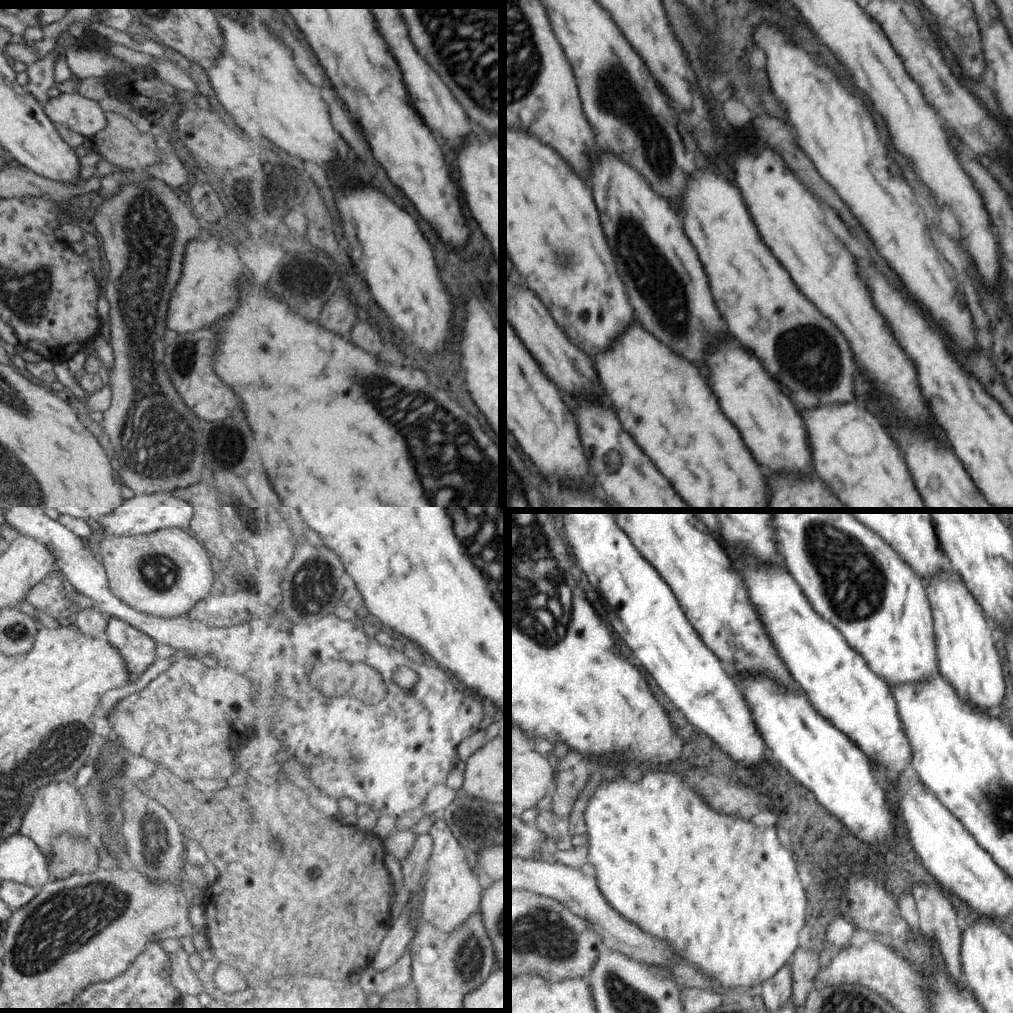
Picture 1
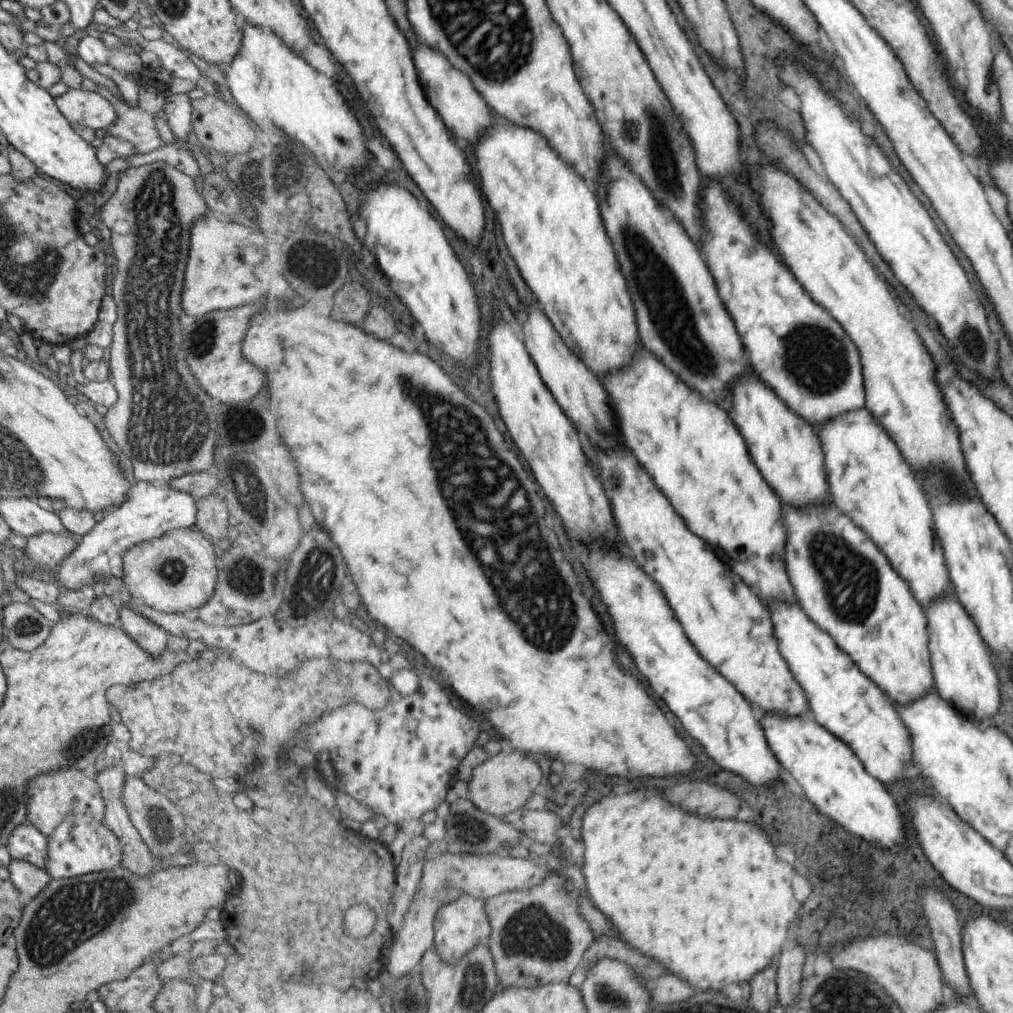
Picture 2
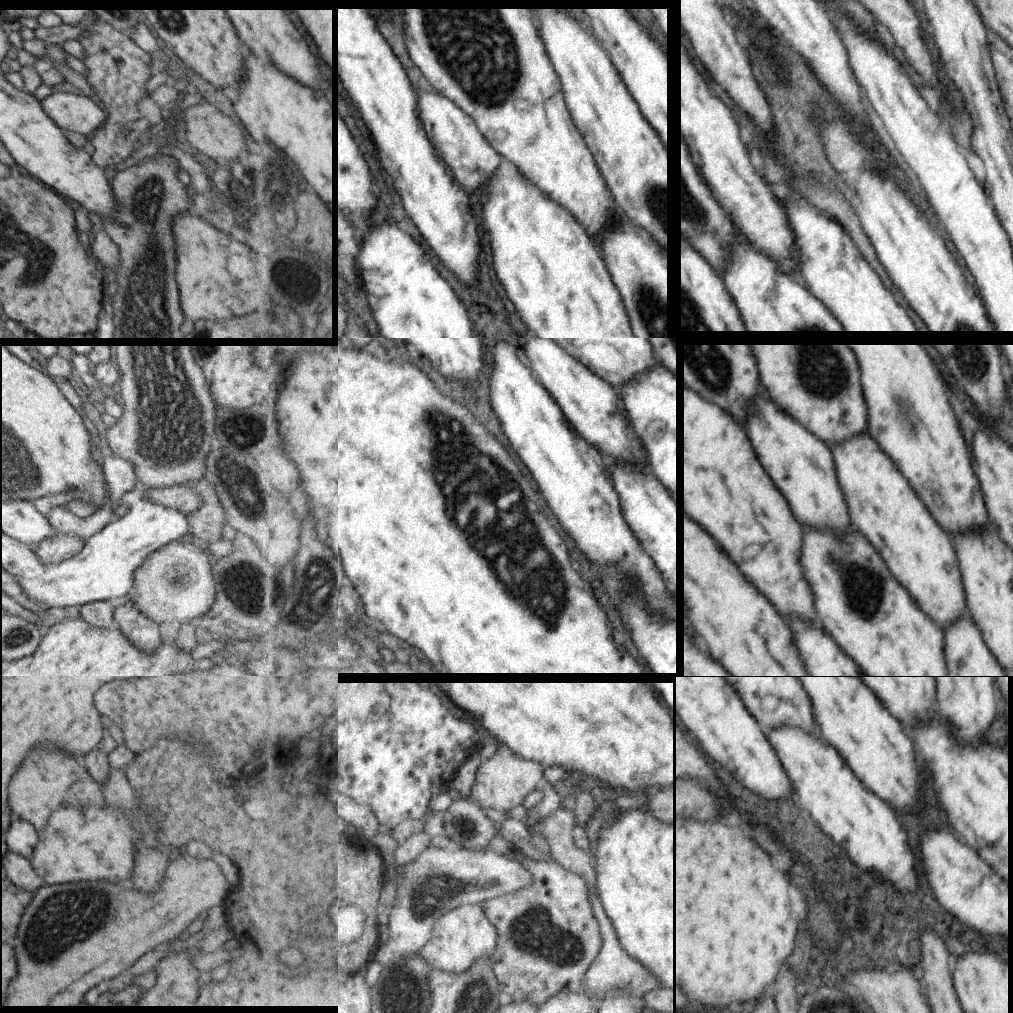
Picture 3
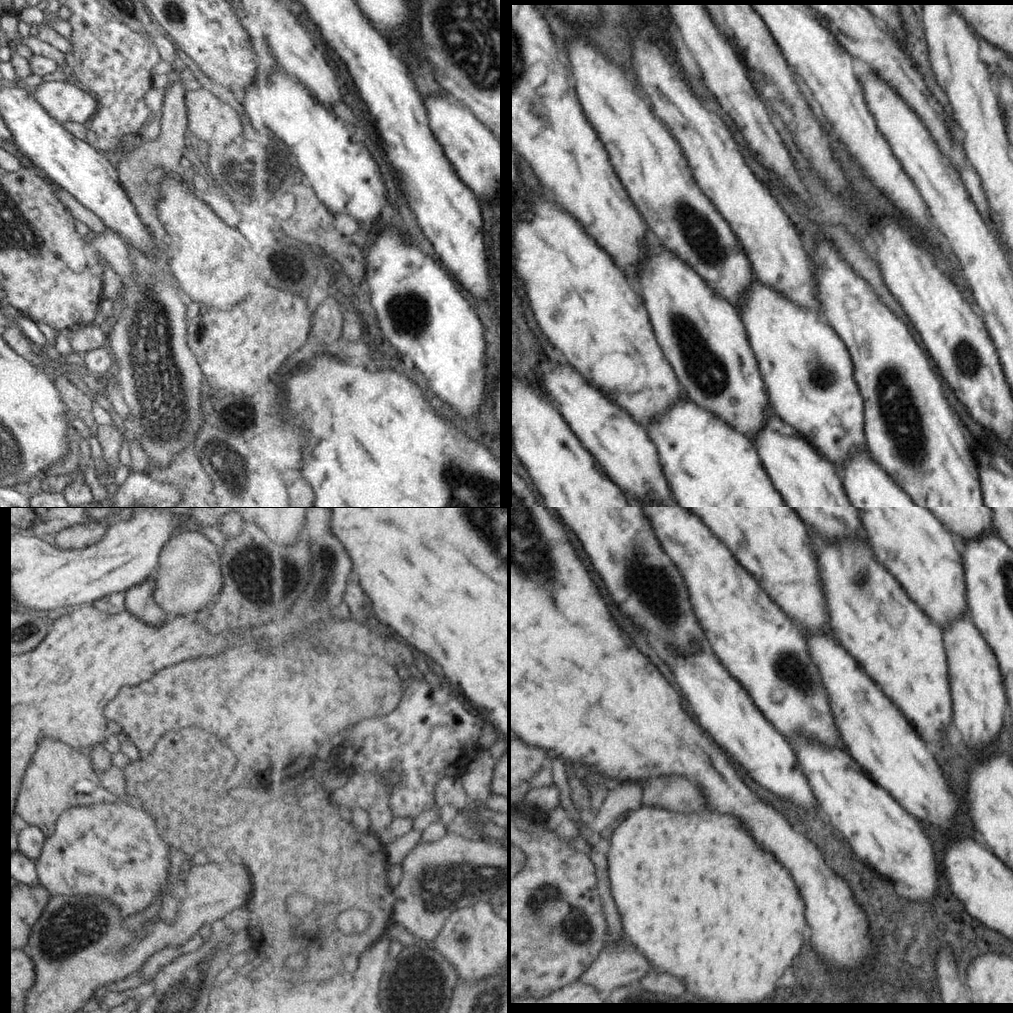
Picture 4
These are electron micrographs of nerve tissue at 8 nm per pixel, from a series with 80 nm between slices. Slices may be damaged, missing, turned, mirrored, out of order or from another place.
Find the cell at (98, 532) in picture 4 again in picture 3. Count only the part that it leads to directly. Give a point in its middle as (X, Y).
(57, 547)

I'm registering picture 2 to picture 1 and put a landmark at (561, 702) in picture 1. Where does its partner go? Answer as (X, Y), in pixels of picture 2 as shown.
(558, 708)

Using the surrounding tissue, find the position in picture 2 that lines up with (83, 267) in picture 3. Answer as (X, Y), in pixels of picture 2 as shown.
(86, 261)

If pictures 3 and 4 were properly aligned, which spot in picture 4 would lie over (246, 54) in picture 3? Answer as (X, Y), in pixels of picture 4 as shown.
(245, 45)

